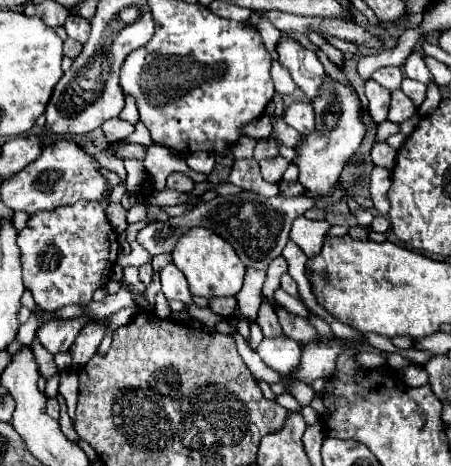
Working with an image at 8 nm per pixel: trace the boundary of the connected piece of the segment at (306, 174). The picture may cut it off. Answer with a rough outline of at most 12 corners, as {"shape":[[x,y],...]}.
{"shape":[[324,78],[296,148],[308,192],[336,190],[366,134],[354,88]]}

